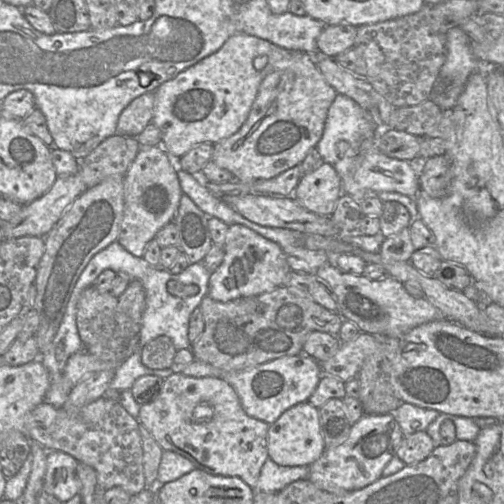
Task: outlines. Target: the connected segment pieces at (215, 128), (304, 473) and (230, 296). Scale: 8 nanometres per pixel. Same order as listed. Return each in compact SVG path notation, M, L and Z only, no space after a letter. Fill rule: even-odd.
M238 33L231 36L224 45L215 53L205 57L195 65L187 68L186 70L180 72L175 78L168 80L161 84L155 91L155 102L154 102L154 115L151 123L154 123L162 132L162 146L165 151L175 160L178 161L184 154L186 154L191 148L200 145L205 142L210 142L212 144L218 141L230 137L235 134L241 126L247 120L252 104L258 94L258 90L263 79L270 73L287 68L290 65L290 59L293 57L294 53L301 53L301 51L293 51L277 46L265 39L245 34Z
M268 457L261 468L255 492L278 493L295 481L307 479L308 475L309 466L279 466Z
M242 224L229 226L224 252L224 259L211 274L208 286L208 295L219 302L229 302L242 297L271 292L282 286L285 278L291 272L286 254L277 243L264 238Z

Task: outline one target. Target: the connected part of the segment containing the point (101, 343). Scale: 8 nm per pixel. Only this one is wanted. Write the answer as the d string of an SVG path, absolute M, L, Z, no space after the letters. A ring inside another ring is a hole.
M131 280L120 296L100 292L94 285L85 289L77 303L77 328L84 350L96 358L121 364L139 345L145 290L139 280Z

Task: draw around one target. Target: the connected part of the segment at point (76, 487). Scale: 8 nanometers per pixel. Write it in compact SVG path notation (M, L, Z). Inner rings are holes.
M48 451L43 491L66 503L79 494L81 482L76 475L79 462L60 451Z

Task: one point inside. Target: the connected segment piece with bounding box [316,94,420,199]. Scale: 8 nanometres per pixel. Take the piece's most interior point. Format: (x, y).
(348, 144)

